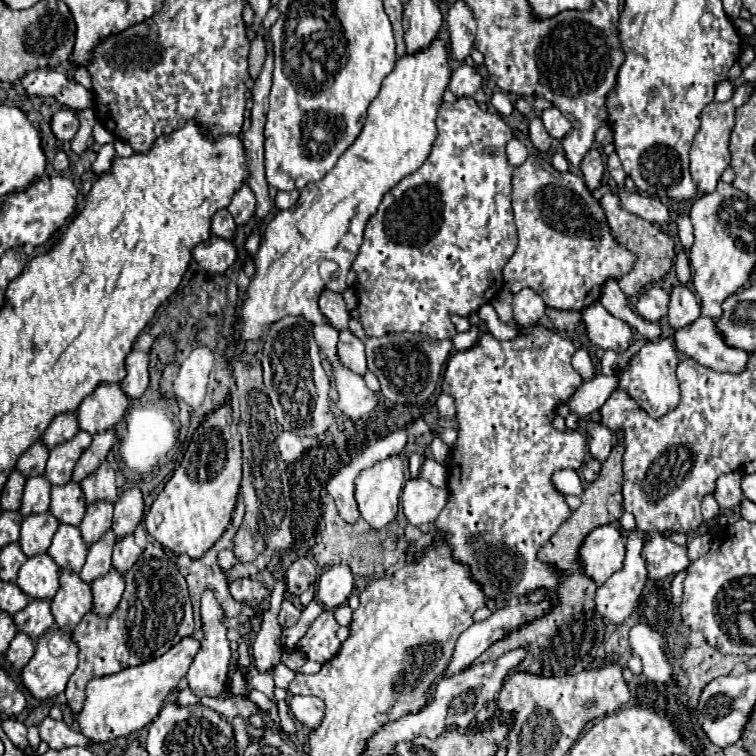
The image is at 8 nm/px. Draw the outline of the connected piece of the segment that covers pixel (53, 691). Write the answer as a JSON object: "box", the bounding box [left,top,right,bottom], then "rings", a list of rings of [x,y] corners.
{"box":[22,628,80,701],"rings":[[[52,628],[48,633],[44,633],[38,641],[36,641],[36,653],[30,659],[30,663],[22,669],[22,683],[24,687],[40,701],[56,697],[58,693],[62,693],[66,689],[66,683],[70,679],[70,675],[76,671],[78,665],[78,651],[80,647],[72,641],[70,633],[64,633],[59,628]]]}

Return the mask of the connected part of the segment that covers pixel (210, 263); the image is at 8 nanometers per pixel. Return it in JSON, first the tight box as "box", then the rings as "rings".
{"box":[192,235,238,275],"rings":[[[212,235],[208,241],[194,247],[192,257],[210,275],[216,275],[216,273],[224,273],[228,267],[232,267],[236,263],[238,251],[236,251],[232,241],[226,241],[222,237]]]}

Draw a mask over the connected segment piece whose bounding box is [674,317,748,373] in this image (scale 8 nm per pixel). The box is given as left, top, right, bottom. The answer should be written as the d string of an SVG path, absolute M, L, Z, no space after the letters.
M700 317L696 323L686 327L686 331L676 331L674 343L684 355L714 371L738 373L746 367L748 353L744 349L734 349L724 341L714 317Z

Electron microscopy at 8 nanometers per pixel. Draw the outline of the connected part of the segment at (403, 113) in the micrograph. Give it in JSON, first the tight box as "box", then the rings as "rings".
{"box":[224,39,450,363],"rings":[[[434,39],[434,43],[426,51],[400,57],[396,61],[394,71],[384,79],[378,99],[374,99],[374,103],[368,107],[368,117],[358,139],[344,151],[344,155],[340,155],[332,171],[328,171],[320,181],[308,183],[300,191],[300,199],[294,207],[278,211],[272,217],[272,221],[264,229],[260,249],[254,255],[256,273],[246,289],[246,299],[240,307],[240,315],[236,317],[230,329],[228,349],[224,353],[228,363],[234,363],[236,355],[246,351],[244,345],[246,341],[258,341],[284,315],[308,315],[308,317],[312,315],[314,325],[324,323],[324,315],[318,309],[320,293],[324,289],[334,289],[342,293],[347,288],[346,275],[362,245],[364,227],[368,219],[376,213],[384,193],[390,191],[400,179],[414,173],[426,161],[426,155],[430,153],[430,147],[436,139],[434,119],[442,101],[442,93],[448,87],[448,81],[450,81],[450,67],[448,67],[448,49],[444,41]]]}

